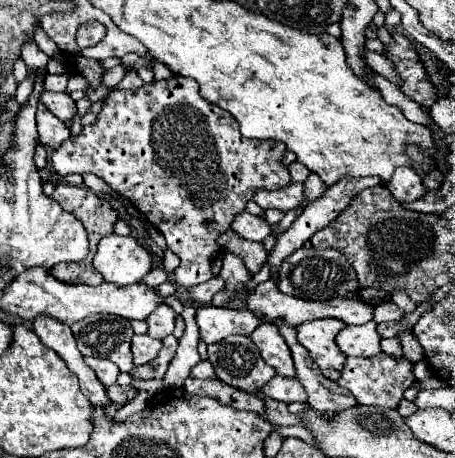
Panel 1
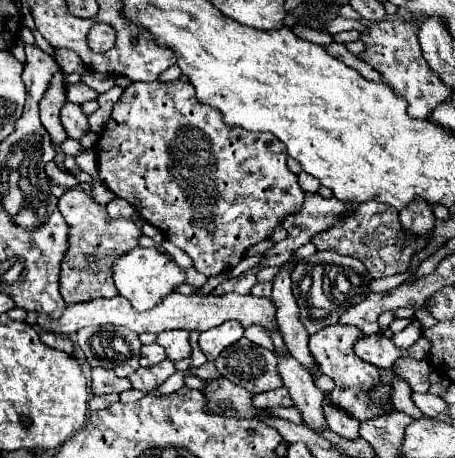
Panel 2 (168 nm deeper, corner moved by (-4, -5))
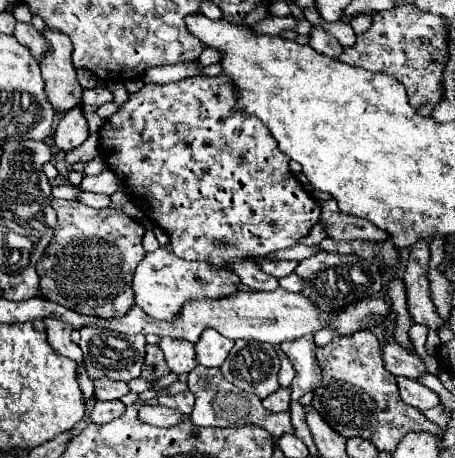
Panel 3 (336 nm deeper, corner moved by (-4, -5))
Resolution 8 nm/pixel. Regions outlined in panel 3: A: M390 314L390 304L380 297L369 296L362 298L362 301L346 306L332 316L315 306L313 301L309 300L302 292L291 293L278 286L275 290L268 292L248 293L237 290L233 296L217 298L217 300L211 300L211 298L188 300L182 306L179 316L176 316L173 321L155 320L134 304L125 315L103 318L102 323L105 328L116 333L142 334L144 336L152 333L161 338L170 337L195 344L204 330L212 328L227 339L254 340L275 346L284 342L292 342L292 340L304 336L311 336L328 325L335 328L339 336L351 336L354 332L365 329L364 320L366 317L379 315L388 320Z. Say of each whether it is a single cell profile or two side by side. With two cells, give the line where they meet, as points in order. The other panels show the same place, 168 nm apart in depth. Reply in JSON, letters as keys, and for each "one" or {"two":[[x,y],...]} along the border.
{"A":"one"}

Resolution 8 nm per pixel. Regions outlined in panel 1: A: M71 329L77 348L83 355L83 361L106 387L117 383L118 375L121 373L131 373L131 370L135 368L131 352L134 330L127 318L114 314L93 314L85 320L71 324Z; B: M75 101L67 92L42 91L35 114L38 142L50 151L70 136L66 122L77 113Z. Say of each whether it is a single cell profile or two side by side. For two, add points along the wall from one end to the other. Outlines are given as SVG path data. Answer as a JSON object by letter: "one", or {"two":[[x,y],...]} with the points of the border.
{"A":{"two":[[83,356],[105,357],[117,367],[120,373]]},"B":{"two":[[39,103],[43,103],[65,123]]}}

